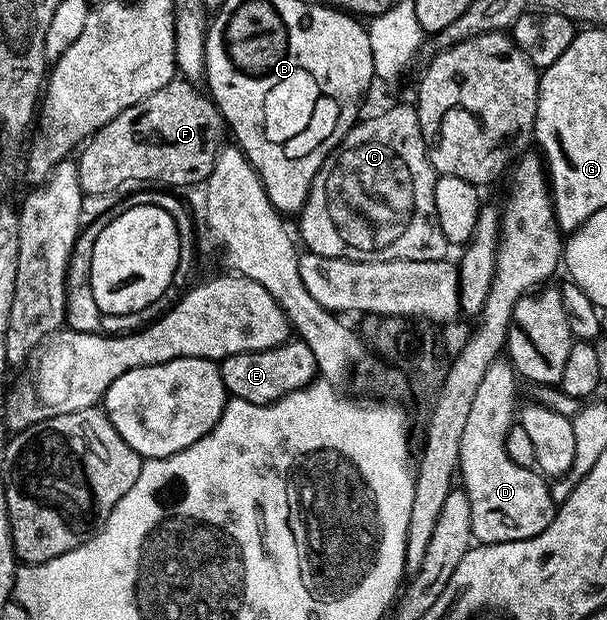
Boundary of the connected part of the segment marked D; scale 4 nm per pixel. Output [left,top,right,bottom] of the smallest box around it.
[458,358,556,544]

